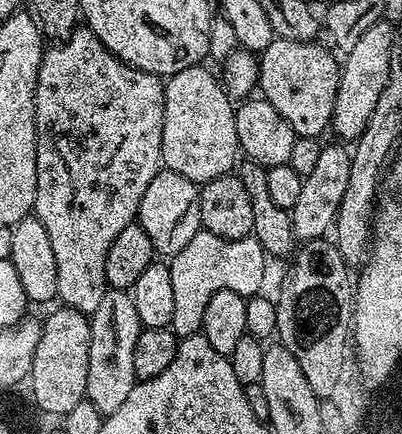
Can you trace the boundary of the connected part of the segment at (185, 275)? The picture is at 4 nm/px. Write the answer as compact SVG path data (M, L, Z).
M203 228L186 248L182 248L182 252L171 255L168 271L170 284L174 287L174 316L170 329L176 333L177 339L201 333L206 304L210 304L214 292L229 290L245 296L259 295L265 257L262 244L255 236L226 240Z

